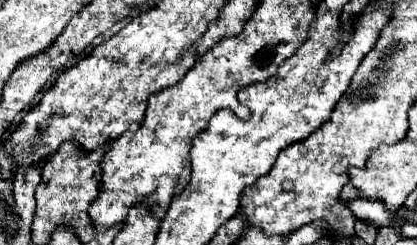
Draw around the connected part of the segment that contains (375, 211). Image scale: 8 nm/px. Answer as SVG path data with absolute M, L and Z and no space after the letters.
M339 199L339 202L347 206L347 209L353 215L357 215L357 219L361 219L361 221L369 221L377 227L395 227L395 229L401 227L395 213L387 211L383 201L379 201L379 199L357 199L357 201L351 202L343 202Z

